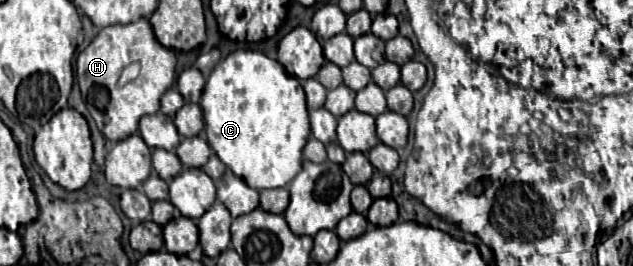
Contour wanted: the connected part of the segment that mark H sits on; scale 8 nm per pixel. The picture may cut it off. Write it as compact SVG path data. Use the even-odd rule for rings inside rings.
M145 18L125 26L115 24L103 28L95 40L79 52L75 60L75 76L87 110L107 140L119 142L135 134L141 116L159 112L159 100L175 80L175 62L175 52L157 42L151 24ZM131 62L141 64L141 74L127 84L119 84L123 68Z

